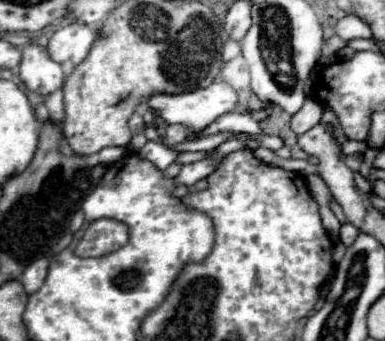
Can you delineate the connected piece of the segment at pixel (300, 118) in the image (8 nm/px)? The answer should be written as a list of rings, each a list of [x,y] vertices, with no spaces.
[[[307,95],[305,99],[305,105],[301,107],[299,113],[295,113],[291,117],[291,129],[301,135],[303,133],[303,127],[315,127],[323,117],[323,109],[321,109],[321,101]]]

